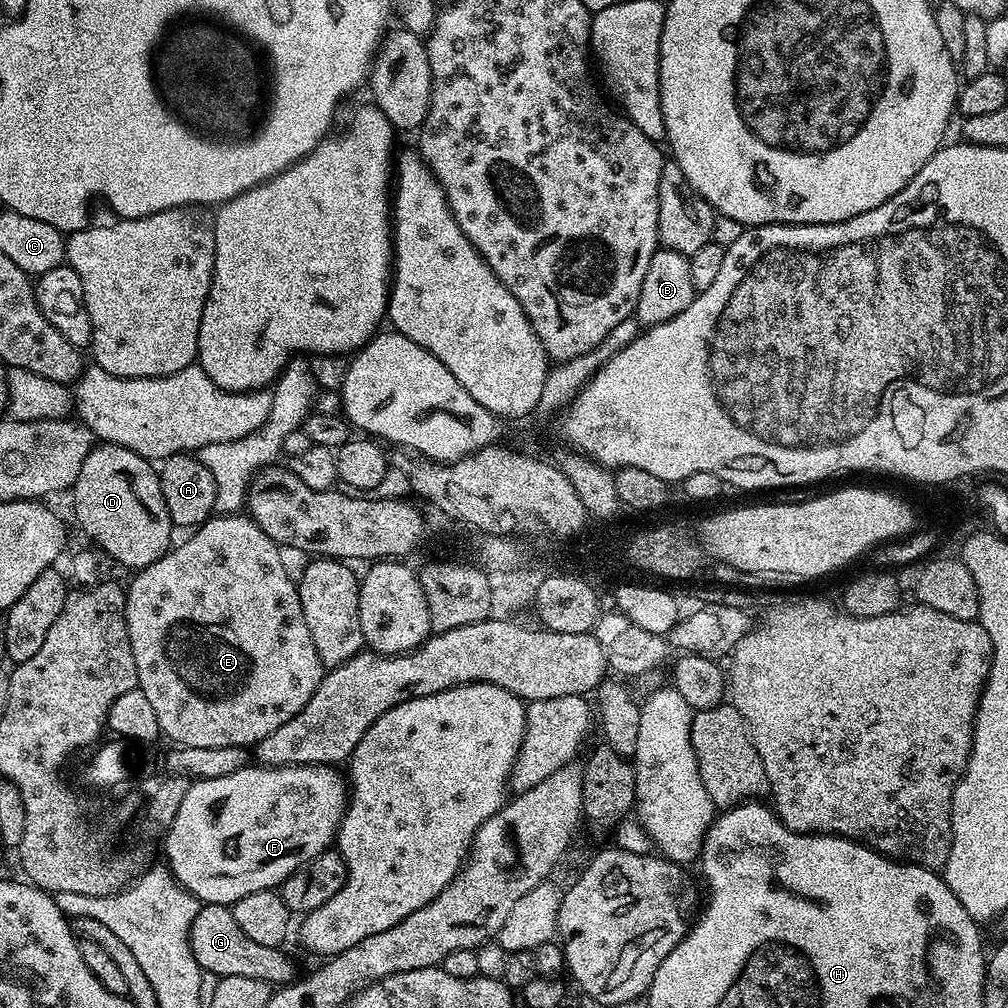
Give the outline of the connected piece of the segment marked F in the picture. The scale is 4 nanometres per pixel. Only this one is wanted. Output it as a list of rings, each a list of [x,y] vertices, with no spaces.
[[[291,764],[290,766],[278,766],[270,768],[267,766],[247,766],[236,770],[232,774],[225,774],[222,777],[206,777],[197,779],[186,790],[186,798],[182,798],[182,806],[178,806],[178,814],[174,814],[174,822],[168,827],[163,837],[164,852],[168,855],[166,867],[176,881],[182,885],[190,894],[194,894],[204,904],[237,904],[246,894],[254,894],[258,890],[279,889],[290,874],[294,874],[304,864],[309,864],[318,854],[329,851],[333,847],[336,832],[340,828],[340,820],[344,817],[344,809],[348,806],[348,793],[350,785],[345,773],[339,767],[331,764]]]

